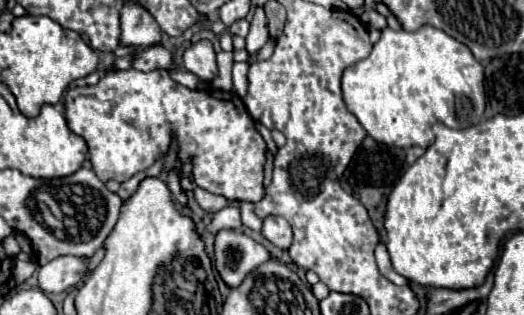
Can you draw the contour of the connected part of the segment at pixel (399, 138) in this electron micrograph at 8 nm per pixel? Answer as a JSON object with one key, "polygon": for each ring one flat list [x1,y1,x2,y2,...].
{"polygon":[[429,24,415,32,381,30,373,52,343,72,343,100,361,126,381,144,427,148,433,142,431,126,443,122,449,128,469,128,483,120,485,74,471,50,453,36]]}

